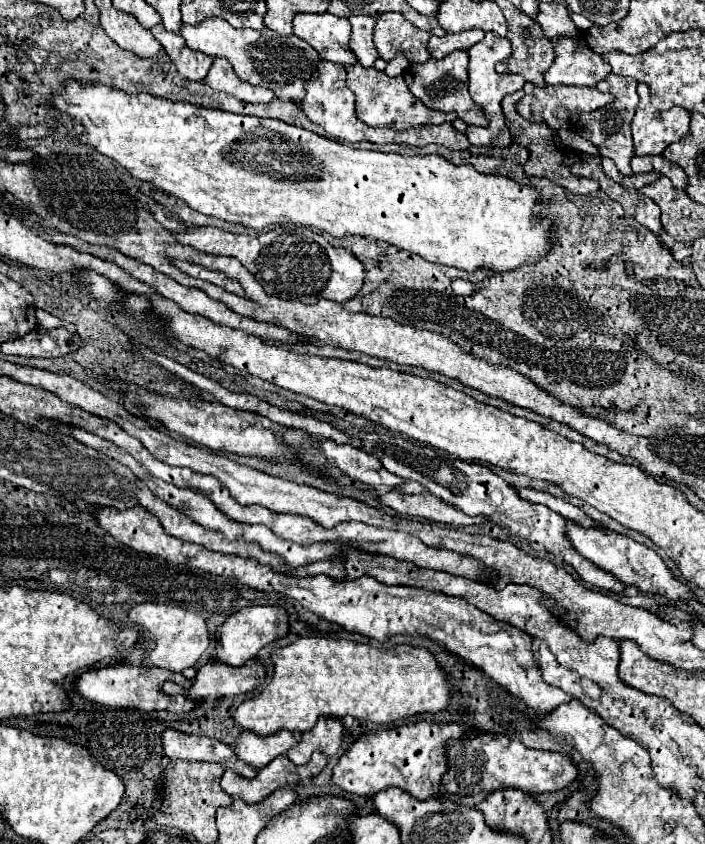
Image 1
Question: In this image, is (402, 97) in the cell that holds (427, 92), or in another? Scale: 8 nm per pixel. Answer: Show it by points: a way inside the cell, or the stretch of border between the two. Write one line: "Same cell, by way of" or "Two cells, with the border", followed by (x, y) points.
Two cells, with the border (403, 74), (411, 93), (417, 99), (420, 99), (431, 109), (455, 112), (458, 117)

